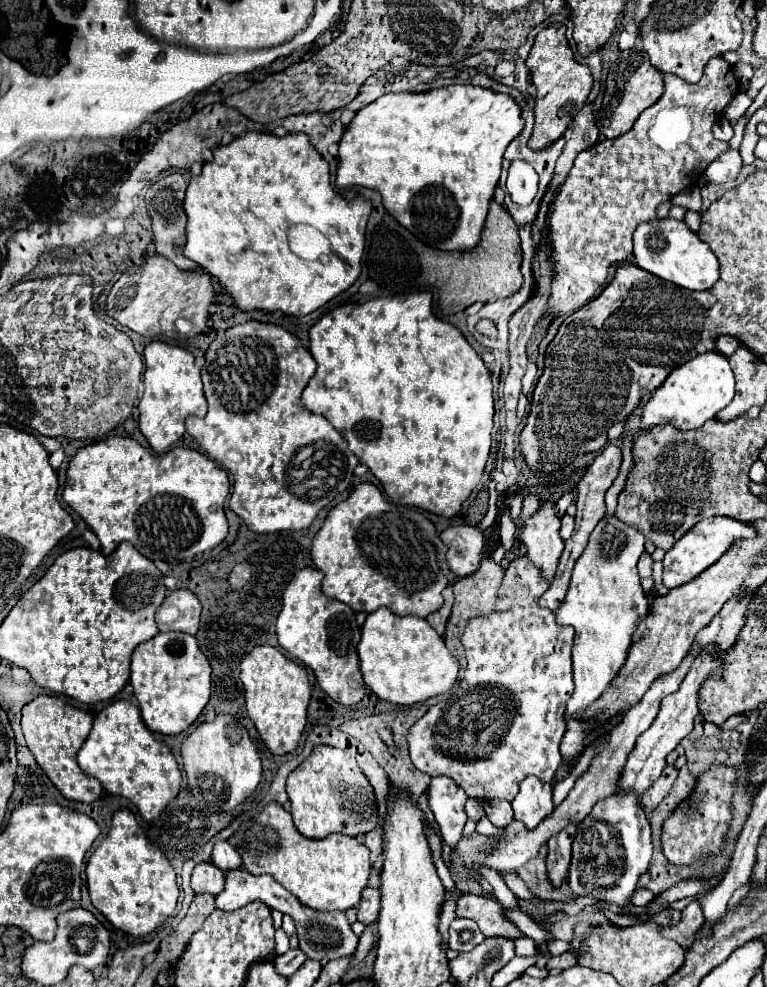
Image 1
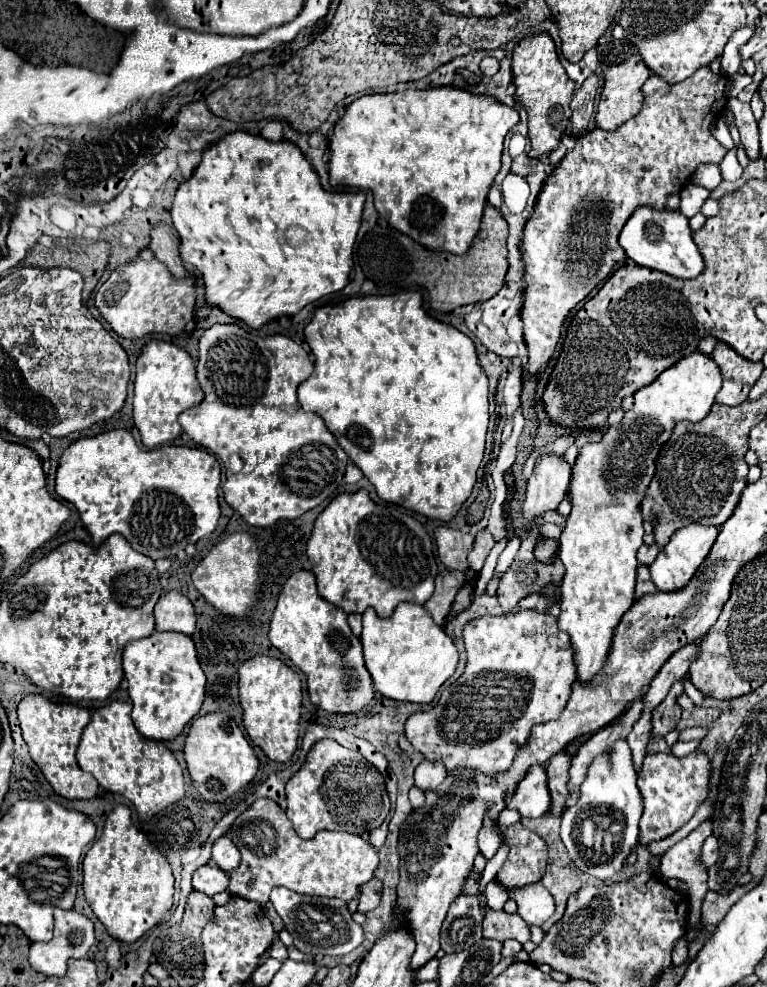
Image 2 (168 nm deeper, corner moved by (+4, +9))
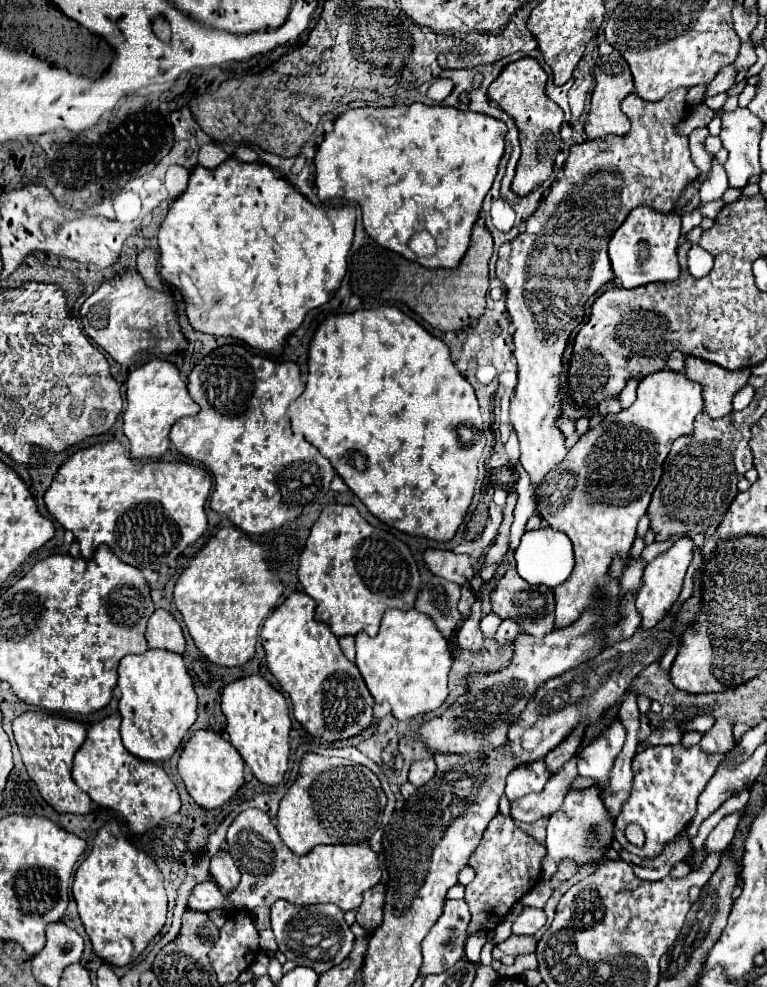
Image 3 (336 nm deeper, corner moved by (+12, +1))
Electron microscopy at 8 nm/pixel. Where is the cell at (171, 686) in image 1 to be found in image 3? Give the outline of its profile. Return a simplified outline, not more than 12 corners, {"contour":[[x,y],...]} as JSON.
{"contour":[[183,658],[119,664],[125,748],[169,760],[197,720]]}

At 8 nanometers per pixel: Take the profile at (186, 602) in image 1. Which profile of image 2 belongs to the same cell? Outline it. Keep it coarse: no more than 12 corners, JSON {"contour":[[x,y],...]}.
{"contour":[[177,590],[161,594],[155,628],[191,636],[195,608]]}

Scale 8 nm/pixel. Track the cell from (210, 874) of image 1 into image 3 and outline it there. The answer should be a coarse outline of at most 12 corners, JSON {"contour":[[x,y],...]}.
{"contour":[[213,880],[201,882],[189,896],[195,912],[233,910]]}

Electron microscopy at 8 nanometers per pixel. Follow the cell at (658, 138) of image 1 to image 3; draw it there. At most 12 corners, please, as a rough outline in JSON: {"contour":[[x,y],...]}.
{"contour":[[687,90],[631,92],[623,138],[571,146],[497,260],[539,486],[567,454],[563,352],[637,206],[673,212],[701,170]]}

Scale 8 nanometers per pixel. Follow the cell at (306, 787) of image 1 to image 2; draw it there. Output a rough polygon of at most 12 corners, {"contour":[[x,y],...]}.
{"contour":[[319,740],[287,782],[301,838],[365,834],[389,814],[361,754]]}

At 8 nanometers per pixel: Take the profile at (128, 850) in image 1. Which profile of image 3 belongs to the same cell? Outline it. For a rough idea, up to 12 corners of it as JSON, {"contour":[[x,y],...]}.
{"contour":[[117,822],[71,890],[93,952],[131,964],[165,926],[163,874]]}

